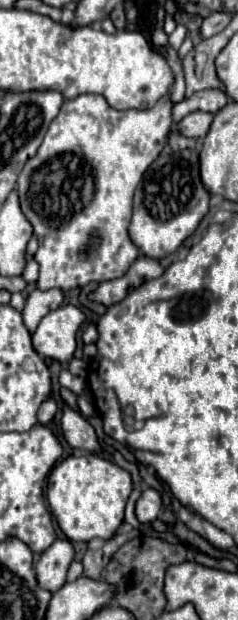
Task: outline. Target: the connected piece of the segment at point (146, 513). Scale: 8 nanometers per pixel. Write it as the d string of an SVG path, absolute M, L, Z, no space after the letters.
M145 488L141 492L141 498L137 500L137 506L135 506L137 520L143 522L143 524L149 524L155 518L159 518L159 514L161 514L161 496L159 496L159 492L153 490L153 488Z

